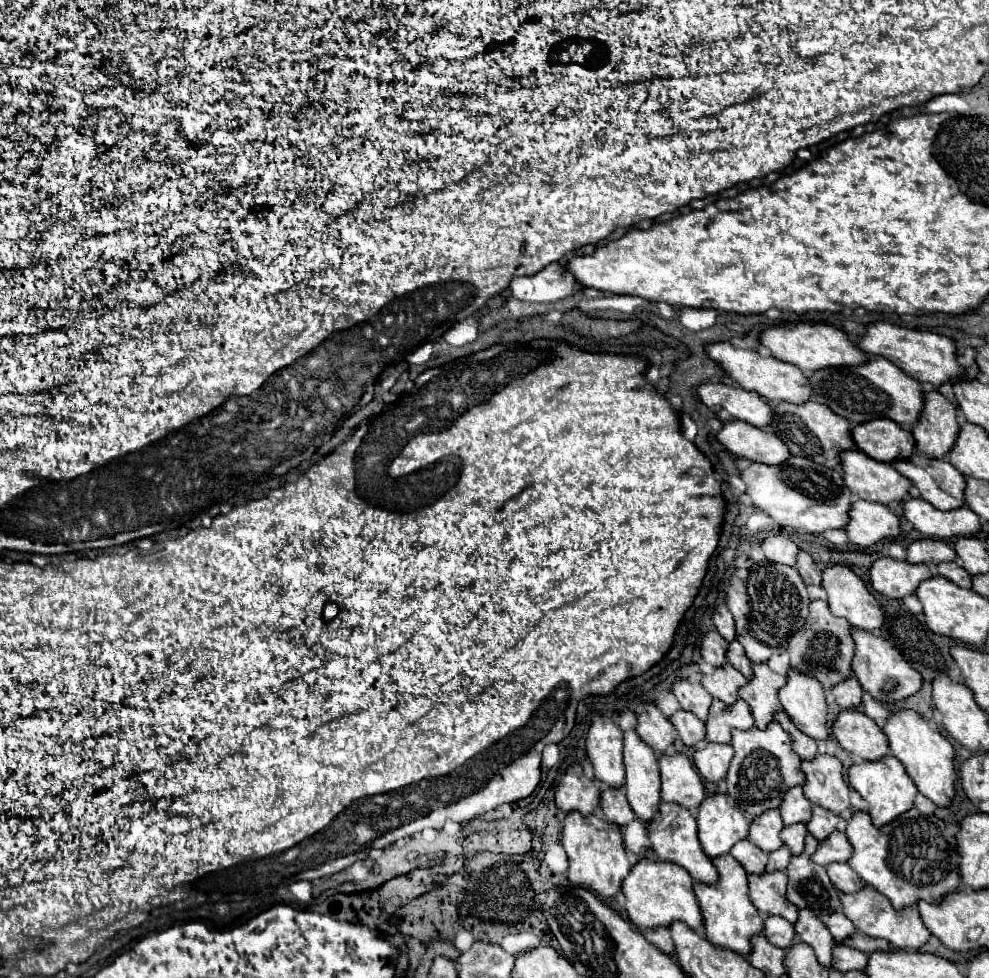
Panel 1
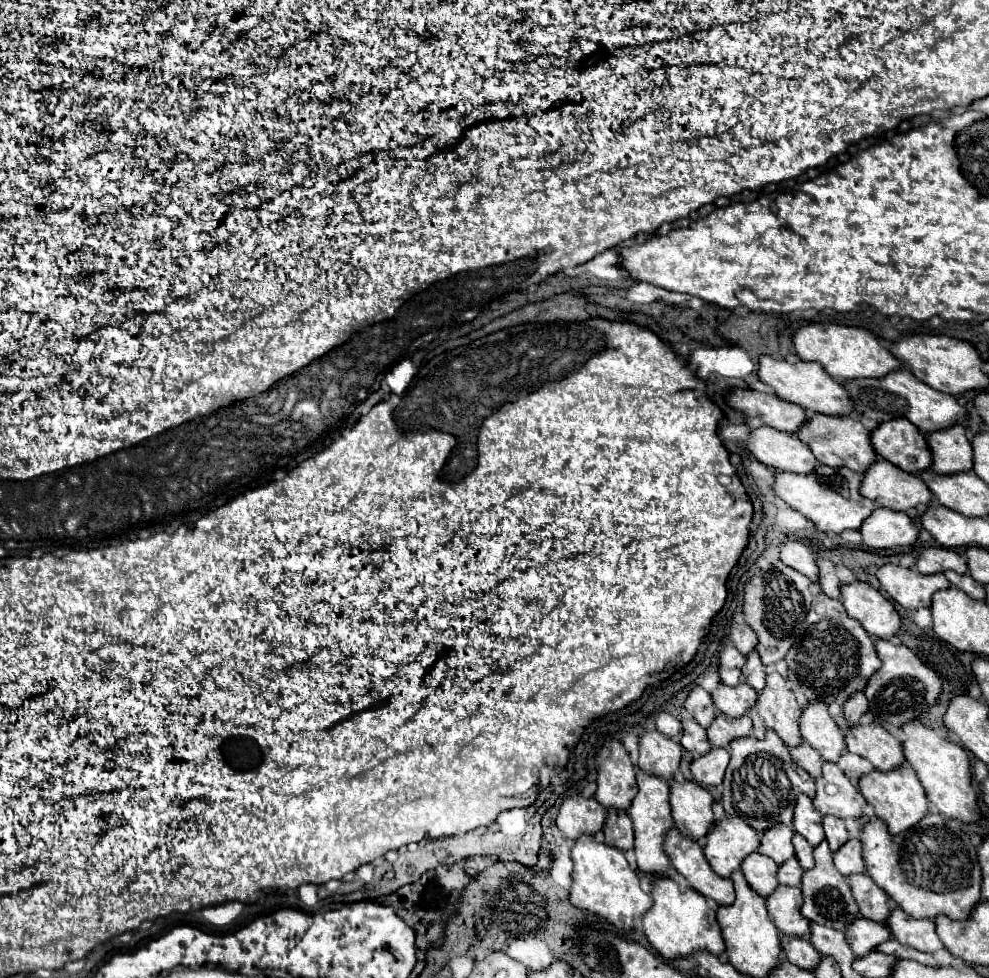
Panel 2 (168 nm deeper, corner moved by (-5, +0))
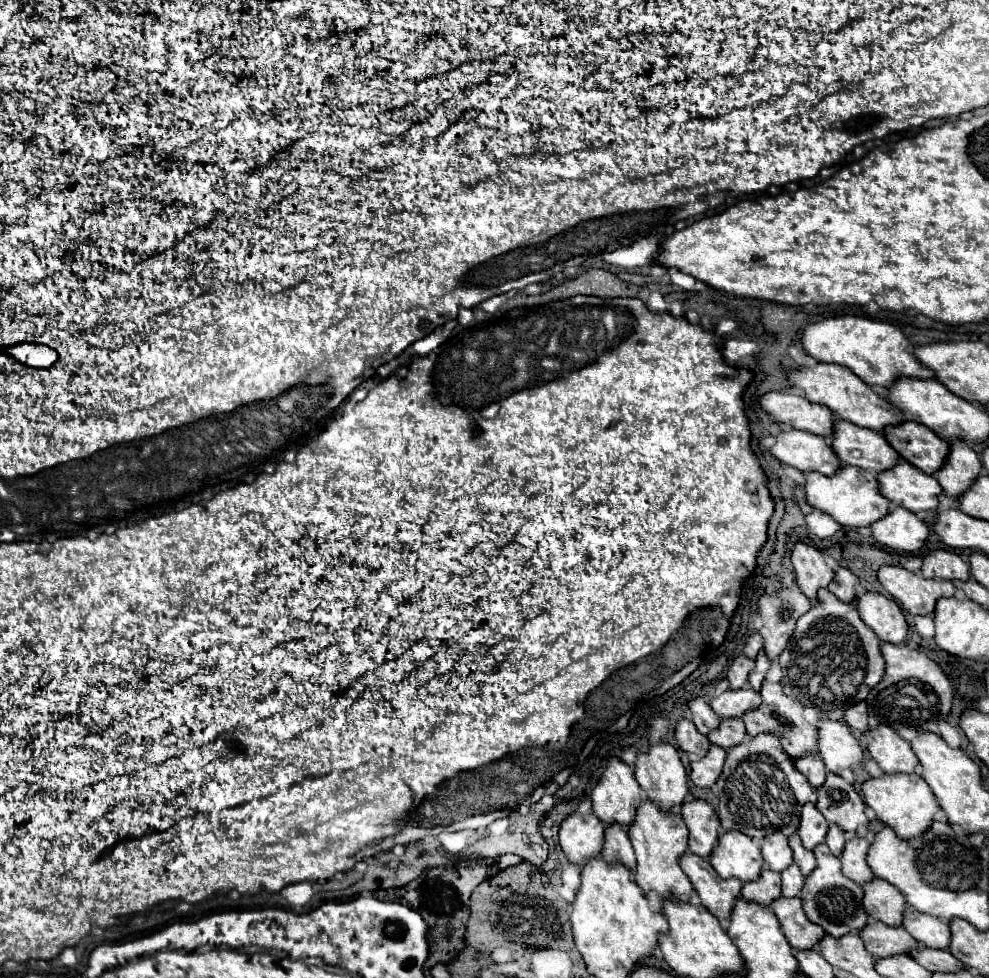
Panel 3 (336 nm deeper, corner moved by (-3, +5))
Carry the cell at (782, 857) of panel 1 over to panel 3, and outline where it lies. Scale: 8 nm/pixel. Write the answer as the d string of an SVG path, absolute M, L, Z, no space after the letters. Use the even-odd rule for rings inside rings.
M791 864L785 872L781 872L781 880L783 880L783 896L785 898L793 898L799 894L799 890L803 888L805 876L801 874L801 870L797 868L797 864Z

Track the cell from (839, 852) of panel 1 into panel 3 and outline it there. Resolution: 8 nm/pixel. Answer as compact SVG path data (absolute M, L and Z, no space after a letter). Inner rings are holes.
M855 836L855 838L847 840L847 844L843 848L843 854L841 854L843 874L849 876L857 884L867 884L875 878L869 864L867 864L867 860L865 860L867 850L869 850L869 842Z

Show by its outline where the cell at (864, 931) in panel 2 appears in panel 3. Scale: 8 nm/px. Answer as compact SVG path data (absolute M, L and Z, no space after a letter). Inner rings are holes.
M869 922L869 928L865 928L865 932L861 932L861 938L865 940L865 948L877 956L877 958L889 958L889 956L909 956L915 948L919 948L919 942L909 936L909 932L899 926L887 926L881 922Z

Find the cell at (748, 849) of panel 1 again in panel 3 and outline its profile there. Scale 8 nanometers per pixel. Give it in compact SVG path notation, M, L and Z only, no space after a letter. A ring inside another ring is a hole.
M765 870L761 874L761 880L749 884L743 884L743 892L741 896L747 902L755 902L759 906L769 906L773 900L777 900L781 896L781 876L777 872Z

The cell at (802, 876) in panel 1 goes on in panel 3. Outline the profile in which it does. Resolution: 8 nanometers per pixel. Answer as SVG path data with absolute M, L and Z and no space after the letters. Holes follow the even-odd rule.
M827 844L813 848L813 854L817 858L817 868L813 870L811 876L805 878L805 888L799 896L803 900L803 910L807 918L819 924L833 938L861 932L861 928L865 928L869 922L869 914L863 908L863 886L843 876L841 862L837 856L829 852Z

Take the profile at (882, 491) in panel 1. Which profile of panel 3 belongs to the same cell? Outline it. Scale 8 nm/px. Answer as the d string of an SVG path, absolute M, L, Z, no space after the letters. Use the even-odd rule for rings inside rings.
M907 460L895 464L893 470L881 472L879 484L881 494L889 502L895 506L905 506L915 514L935 510L939 506L939 494L943 492L933 476L921 472Z

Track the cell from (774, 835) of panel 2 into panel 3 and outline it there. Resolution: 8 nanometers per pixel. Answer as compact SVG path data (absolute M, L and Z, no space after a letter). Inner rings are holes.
M781 832L769 834L769 838L763 840L763 858L773 872L783 872L789 864L793 864L793 852L787 844L787 838Z

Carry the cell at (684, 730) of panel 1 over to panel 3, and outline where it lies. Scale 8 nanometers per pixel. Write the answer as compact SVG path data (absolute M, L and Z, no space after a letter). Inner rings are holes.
M679 720L677 726L675 726L675 740L677 740L677 746L695 756L695 758L701 758L709 752L711 744L709 744L709 738L707 736L701 736L695 728L695 724L691 720Z

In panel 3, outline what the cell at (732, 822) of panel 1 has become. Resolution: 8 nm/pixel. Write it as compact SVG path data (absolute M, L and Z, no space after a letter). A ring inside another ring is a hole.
M725 832L709 862L721 878L739 878L743 882L759 880L763 868L767 868L759 844L741 832Z

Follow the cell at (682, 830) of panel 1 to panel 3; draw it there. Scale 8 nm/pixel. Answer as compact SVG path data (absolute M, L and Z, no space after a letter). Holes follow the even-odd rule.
M685 854L685 860L681 860L681 868L703 900L703 906L709 908L715 918L727 920L733 912L735 902L741 898L741 880L719 878L719 874L707 860L691 854Z

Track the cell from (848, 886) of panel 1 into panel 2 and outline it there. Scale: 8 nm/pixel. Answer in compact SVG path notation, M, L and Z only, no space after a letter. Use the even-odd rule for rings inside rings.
M855 873L847 877L847 885L853 891L853 897L859 905L859 911L863 917L883 923L889 917L889 897L887 893L877 887L869 875L863 873Z

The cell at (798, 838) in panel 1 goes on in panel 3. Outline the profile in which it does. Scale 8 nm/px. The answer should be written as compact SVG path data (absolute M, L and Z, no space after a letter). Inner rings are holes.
M793 834L793 836L789 838L789 846L791 846L791 850L793 850L795 864L801 868L803 876L809 876L809 874L815 870L815 856L813 856L813 852L803 848L803 844L801 844L801 840L799 840L797 834Z

